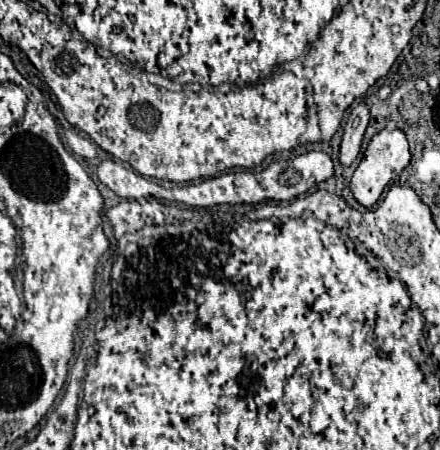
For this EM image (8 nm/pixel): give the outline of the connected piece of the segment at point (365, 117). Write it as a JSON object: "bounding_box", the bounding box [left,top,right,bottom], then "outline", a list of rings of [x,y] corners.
{"bounding_box":[339,102,369,166],"outline":[[[359,102],[345,124],[345,132],[343,132],[343,140],[341,140],[341,152],[339,152],[339,160],[341,164],[349,166],[351,162],[355,162],[359,150],[361,150],[361,142],[363,142],[363,134],[365,128],[369,124],[369,108],[365,102]]]}

